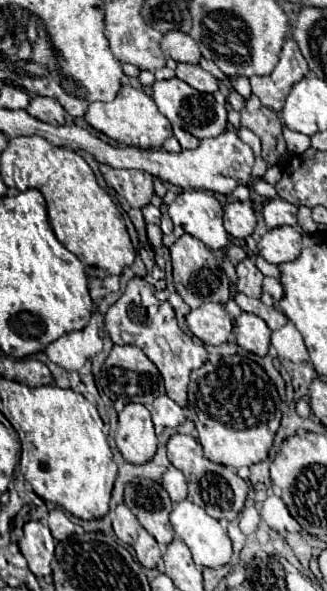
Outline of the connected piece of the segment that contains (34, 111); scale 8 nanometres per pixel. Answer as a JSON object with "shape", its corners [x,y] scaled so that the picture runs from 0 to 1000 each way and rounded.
{"shape":[[[101,164],[89,181],[76,184],[95,198],[156,208],[156,212],[193,212],[199,208],[199,184],[174,168],[156,164]]]}

